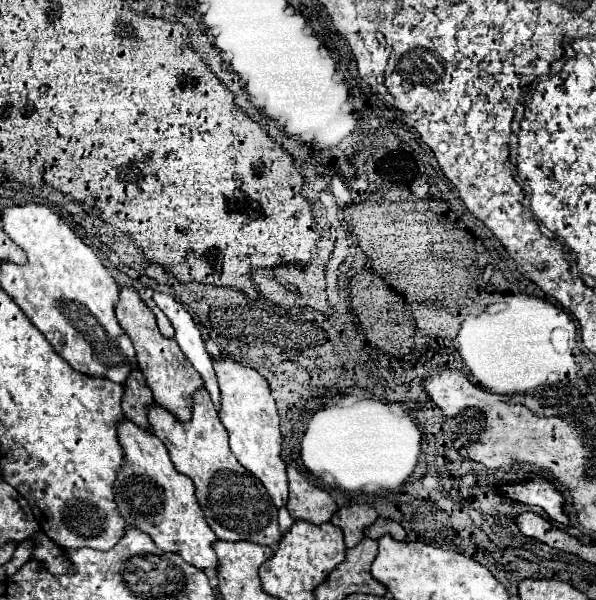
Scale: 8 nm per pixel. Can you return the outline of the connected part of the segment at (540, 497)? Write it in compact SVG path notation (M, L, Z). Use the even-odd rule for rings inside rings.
M534 475L530 481L522 481L522 483L516 483L516 485L502 485L500 491L506 497L522 501L526 505L538 505L554 521L568 525L568 517L566 517L566 513L562 509L562 503L564 503L562 495L548 481L544 481L542 477Z

